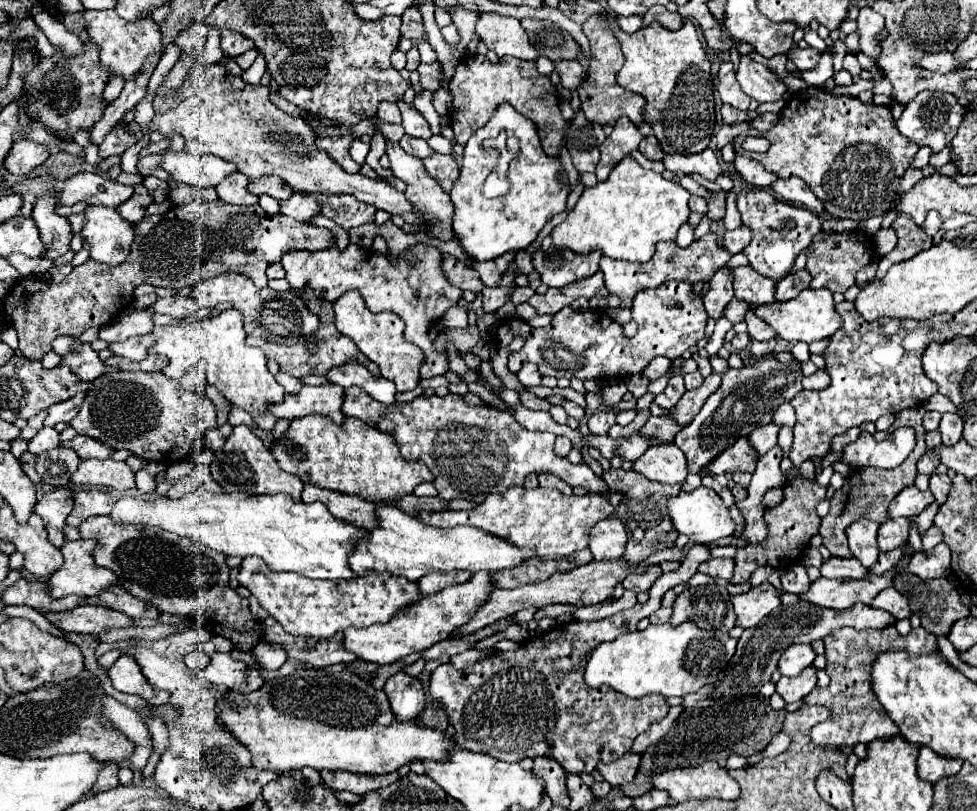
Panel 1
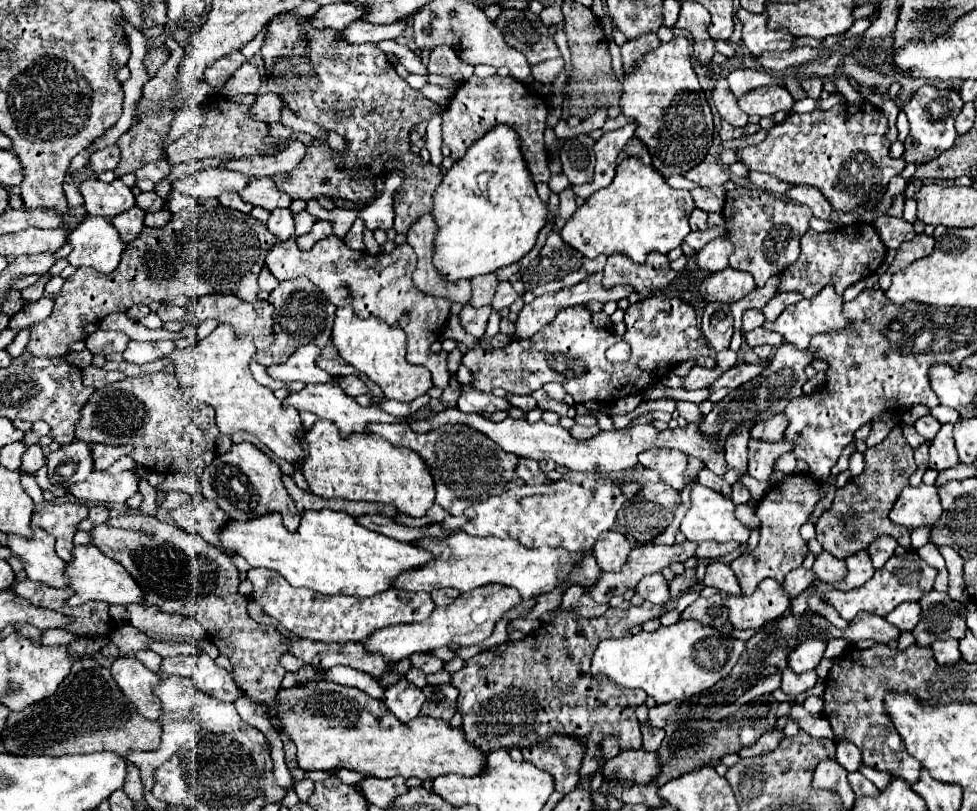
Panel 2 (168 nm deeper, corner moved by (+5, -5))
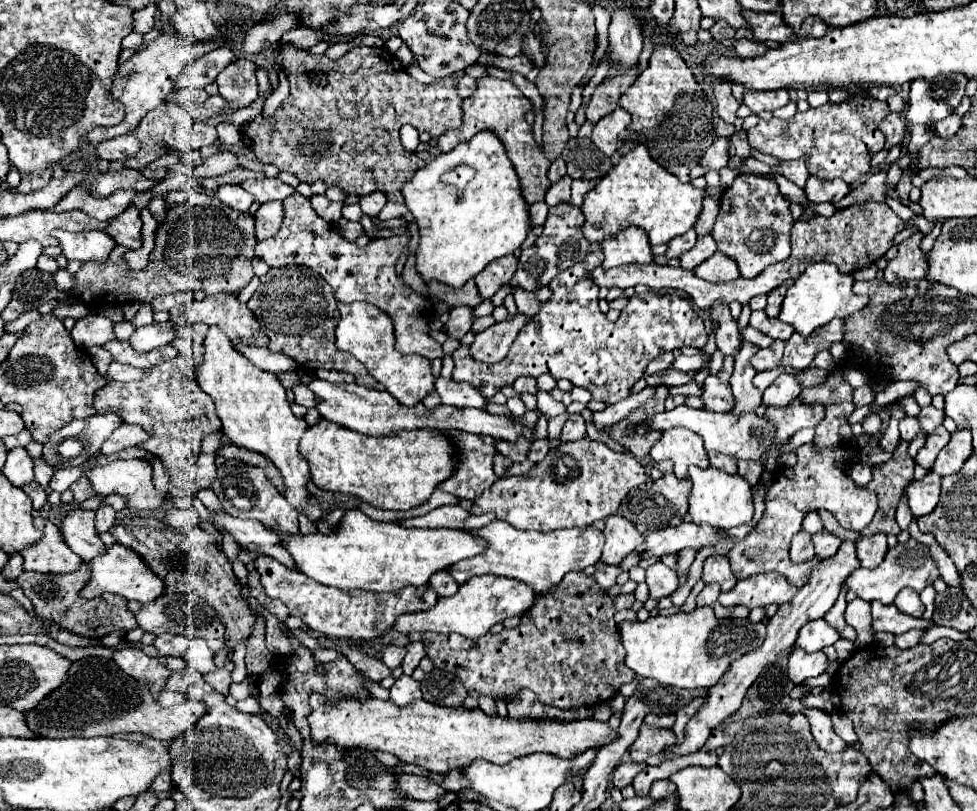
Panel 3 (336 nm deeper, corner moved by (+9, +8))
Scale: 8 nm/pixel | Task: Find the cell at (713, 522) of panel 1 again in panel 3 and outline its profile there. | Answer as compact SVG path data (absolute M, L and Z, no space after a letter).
M691 467L689 479L693 483L693 491L689 497L689 515L695 523L707 523L717 529L731 529L737 525L751 523L753 519L753 497L751 497L751 485L741 475L727 475L721 469L707 467Z

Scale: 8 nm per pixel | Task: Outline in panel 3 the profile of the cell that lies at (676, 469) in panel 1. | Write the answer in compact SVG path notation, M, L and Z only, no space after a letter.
M669 429L661 433L661 439L651 447L649 457L653 461L673 461L675 475L679 479L687 479L687 469L697 465L701 469L709 467L707 451L703 449L703 439L689 429Z

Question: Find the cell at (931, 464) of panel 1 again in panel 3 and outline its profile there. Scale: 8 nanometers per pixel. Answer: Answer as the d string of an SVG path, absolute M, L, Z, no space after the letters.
M903 417L901 423L899 423L899 433L901 433L901 439L911 443L919 433L921 433L921 427L917 425L915 417Z

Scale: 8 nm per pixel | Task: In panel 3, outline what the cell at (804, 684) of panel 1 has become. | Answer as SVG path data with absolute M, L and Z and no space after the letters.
M793 649L787 661L787 675L795 685L799 685L809 677L817 677L825 671L835 673L837 669L839 669L839 663L829 663L823 651L805 653L803 649Z

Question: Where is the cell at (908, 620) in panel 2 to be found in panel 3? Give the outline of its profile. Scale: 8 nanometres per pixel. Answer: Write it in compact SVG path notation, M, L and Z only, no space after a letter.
M901 589L895 597L895 605L901 613L911 617L921 617L925 611L925 605L919 599L919 593L915 593L913 589Z

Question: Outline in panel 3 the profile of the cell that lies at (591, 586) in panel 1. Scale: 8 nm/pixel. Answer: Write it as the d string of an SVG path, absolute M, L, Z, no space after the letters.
M685 521L677 527L647 531L643 533L641 551L633 551L631 555L627 555L625 561L621 561L619 569L629 571L641 559L661 557L667 553L679 553L685 547L715 545L721 537L727 537L727 533L719 533L709 525L697 525L697 523L685 523Z

